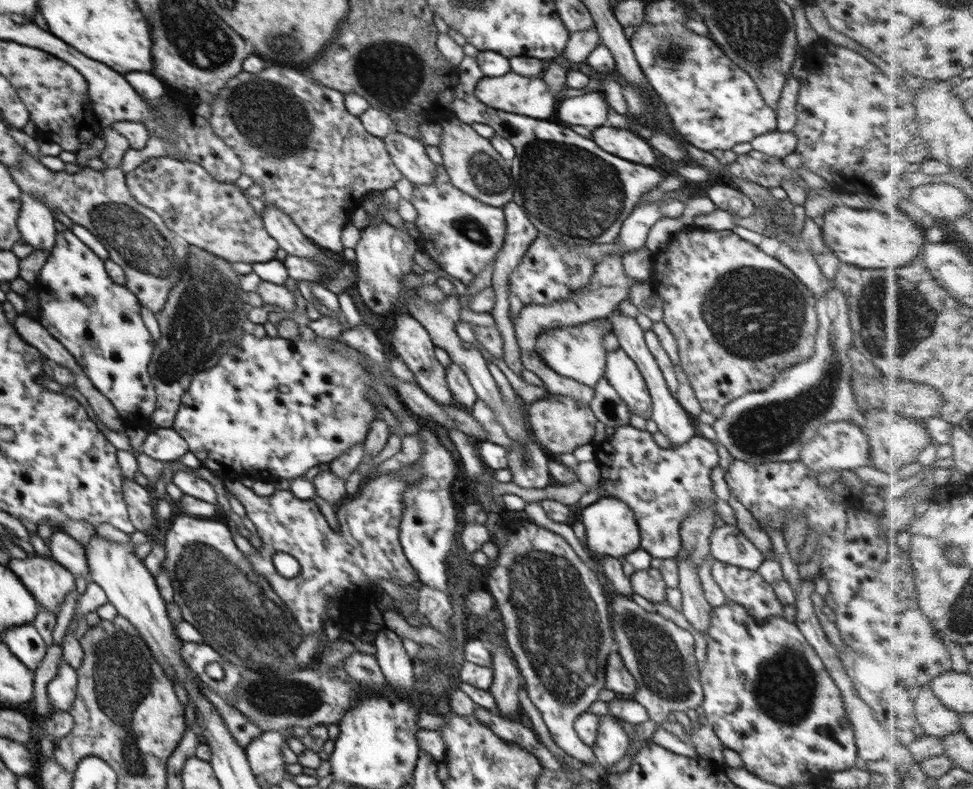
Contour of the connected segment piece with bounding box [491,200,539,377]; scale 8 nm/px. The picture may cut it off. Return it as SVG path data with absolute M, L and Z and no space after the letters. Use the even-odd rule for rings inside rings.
M514 201L508 202L503 206L505 219L507 222L505 243L501 250L497 253L495 258L495 267L493 272L493 289L495 290L495 307L491 310L497 329L502 335L504 346L504 360L506 366L515 372L519 377L522 377L523 370L522 360L520 359L521 348L518 346L517 338L515 337L515 328L513 326L513 320L509 317L509 276L511 272L519 265L524 258L524 254L528 252L528 247L533 243L533 240L538 236L539 230L533 226L527 217L527 211L524 206L519 206Z

